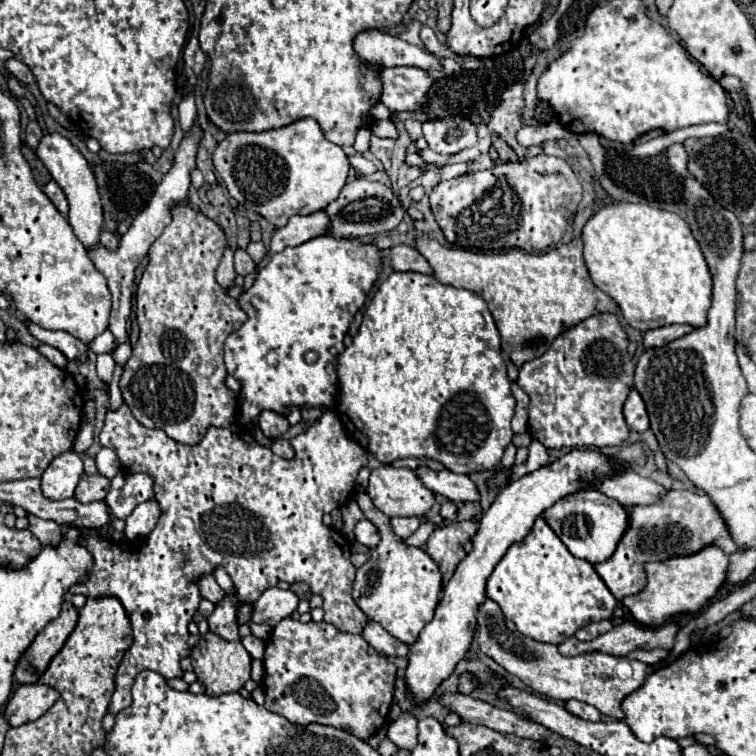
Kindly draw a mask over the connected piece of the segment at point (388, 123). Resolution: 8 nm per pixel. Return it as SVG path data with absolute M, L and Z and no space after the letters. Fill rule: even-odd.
M375 120L370 127L376 137L397 139L399 136L396 125L391 120Z

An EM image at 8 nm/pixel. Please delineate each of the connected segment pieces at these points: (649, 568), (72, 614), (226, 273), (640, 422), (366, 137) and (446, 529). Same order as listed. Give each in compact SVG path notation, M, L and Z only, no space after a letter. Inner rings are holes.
M706 545L700 551L684 557L670 557L668 561L648 561L644 563L644 571L648 577L646 587L636 593L628 595L620 601L636 623L644 627L660 627L668 621L668 617L680 615L680 613L696 613L704 609L710 599L716 595L720 585L726 581L726 569L728 569L728 555L718 545Z
M64 601L60 617L52 619L32 641L32 645L24 651L20 657L14 677L18 683L36 683L38 675L46 671L50 665L50 659L62 649L68 635L74 631L78 621L78 611L72 605L72 601Z
M226 249L224 251L224 259L216 271L216 281L222 285L222 287L230 287L234 285L234 277L236 277L236 271L234 271L234 261L232 261L232 255L234 251L232 249Z
M630 391L626 403L624 403L624 419L630 427L630 431L638 431L644 433L648 429L648 413L646 407L642 403L642 397L638 395L638 391Z
M360 129L360 131L356 133L354 149L356 149L358 153L364 153L364 151L368 149L368 145L370 145L370 129Z
M466 519L466 521L446 523L438 529L434 529L432 535L428 537L426 551L440 567L444 583L454 575L458 563L464 559L464 555L466 555L464 543L472 535L476 535L476 531L478 531L478 521Z

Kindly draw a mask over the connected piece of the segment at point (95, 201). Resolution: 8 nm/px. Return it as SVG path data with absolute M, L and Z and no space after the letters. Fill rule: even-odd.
M58 133L44 135L38 149L36 149L36 155L46 165L52 179L64 191L64 195L68 199L68 205L70 205L68 221L70 221L70 225L74 229L74 235L80 239L80 243L86 247L86 251L90 251L92 247L98 245L98 239L100 239L100 233L102 233L102 203L100 203L94 173L92 173L88 161L66 137L62 137Z

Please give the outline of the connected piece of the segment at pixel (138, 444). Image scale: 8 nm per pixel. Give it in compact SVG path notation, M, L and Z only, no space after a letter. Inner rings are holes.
M124 403L118 411L108 411L108 413L106 413L106 421L104 421L104 427L102 427L102 433L100 433L100 443L102 443L102 447L110 447L110 449L116 451L116 455L118 455L118 459L120 459L120 463L122 463L122 471L124 471L124 473L148 473L148 475L154 479L154 497L152 497L152 499L160 505L160 511L162 511L156 529L154 529L142 543L138 543L138 545L136 545L136 543L130 545L130 541L86 539L84 545L86 545L86 547L92 551L92 555L94 555L94 567L92 567L86 583L70 587L70 593L80 593L80 595L84 595L84 597L116 597L116 599L122 603L122 607L124 607L124 611L126 611L126 615L128 615L128 619L130 619L130 625L132 625L132 639L134 639L134 643L132 643L130 649L124 653L124 657L122 657L122 661L120 661L120 667L118 667L118 671L116 671L116 677L114 677L116 689L114 689L114 695L112 695L108 713L116 715L116 713L120 713L122 709L126 709L126 707L130 705L130 687L132 687L132 681L134 681L134 677L136 677L140 671L144 671L144 669L156 671L156 673L160 673L164 679L182 677L180 661L190 655L190 647L188 647L188 643L186 643L186 641L188 641L188 635L190 635L190 633L188 633L188 623L192 621L194 613L198 611L198 603L200 603L200 599L202 599L200 589L198 589L198 581L200 581L204 575L210 575L210 563L218 563L220 567L226 569L226 573L230 575L230 579L232 579L234 585L236 585L236 593L238 593L238 601L240 601L240 603L254 603L254 601L262 595L262 591L274 587L278 581L286 581L286 583L304 581L304 583L310 585L312 593L316 593L316 595L320 595L320 597L324 599L324 607L322 607L322 609L324 609L324 621L326 621L326 623L334 625L338 631L344 631L344 633L362 633L362 629L366 627L366 623L368 623L370 619L360 611L360 607L354 603L354 599L352 599L352 595L350 595L350 593L352 593L352 583L354 583L354 573L356 573L354 565L350 563L350 545L348 545L348 541L344 539L342 533L334 533L332 527L326 527L326 525L322 523L322 517L324 517L324 513L330 513L332 509L336 509L336 507L340 507L340 505L346 503L346 499L348 499L348 495L350 495L350 489L354 489L354 481L356 481L356 477L358 477L360 467L368 463L368 453L366 453L366 449L364 449L358 441L350 439L350 437L344 433L344 427L342 427L342 423L340 423L340 419L338 419L336 413L324 411L324 415L322 415L314 425L310 425L310 427L306 429L306 433L296 435L294 439L290 439L290 445L292 445L292 449L294 449L294 457L292 457L292 459L278 457L278 455L274 455L268 447L258 445L256 439L254 439L254 437L248 433L248 429L242 427L242 425L230 425L230 427L214 427L214 425L210 425L208 431L206 431L206 435L200 439L200 443L196 443L196 445L178 443L178 441L170 439L162 429L142 427L142 425L134 419L134 415L130 413L130 409L126 407L126 403Z

